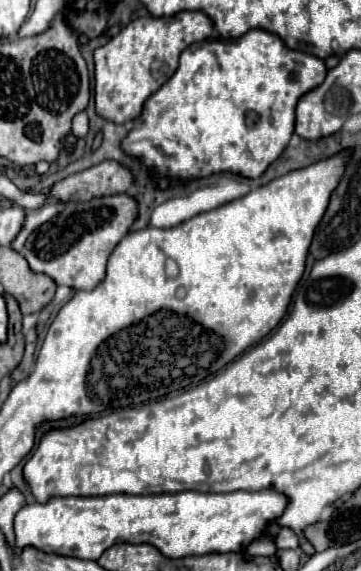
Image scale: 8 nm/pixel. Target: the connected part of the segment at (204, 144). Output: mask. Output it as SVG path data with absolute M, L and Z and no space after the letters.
M260 28L248 30L242 38L226 44L222 38L192 44L182 52L174 76L148 98L138 128L130 130L122 148L126 154L138 156L144 164L158 168L160 188L218 172L258 178L286 148L294 132L296 102L302 94L322 84L324 78L326 66L322 58L290 50L276 34Z

